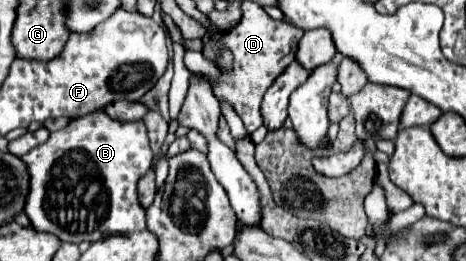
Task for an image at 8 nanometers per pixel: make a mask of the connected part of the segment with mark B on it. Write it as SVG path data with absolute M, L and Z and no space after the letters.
M97 110L51 132L45 144L29 150L21 160L31 174L25 212L37 230L55 234L63 242L79 244L83 240L95 242L111 234L141 232L147 228L145 210L137 194L137 182L151 168L153 160L143 120L119 122Z

